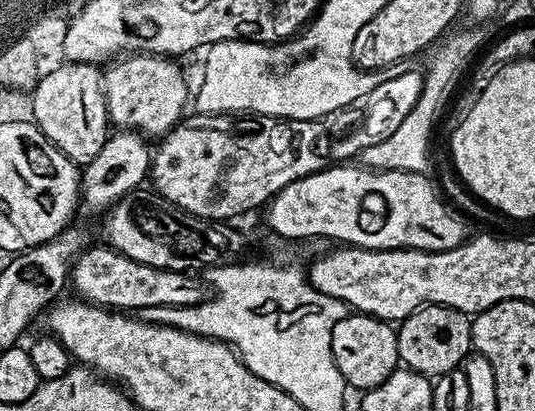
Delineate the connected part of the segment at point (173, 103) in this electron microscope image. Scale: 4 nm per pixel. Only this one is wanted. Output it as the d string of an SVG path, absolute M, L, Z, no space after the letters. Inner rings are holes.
M129 54L114 59L108 65L110 68L103 72L110 121L118 129L140 132L149 138L163 137L180 124L187 112L185 103L191 100L191 84L189 88L177 64L180 63L176 59L148 54Z

